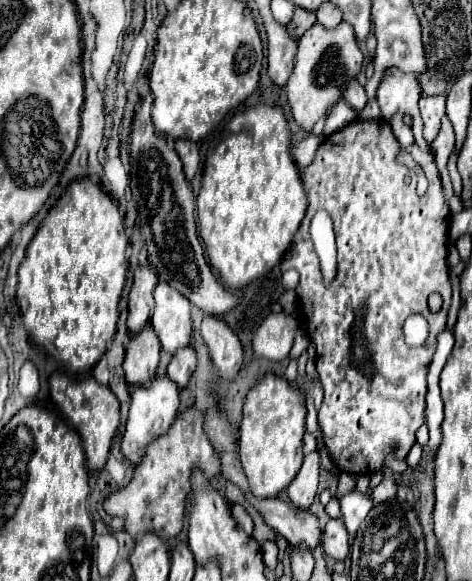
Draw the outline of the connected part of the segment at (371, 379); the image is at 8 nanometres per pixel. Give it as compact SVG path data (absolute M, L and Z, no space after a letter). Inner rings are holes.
M357 120L357 122L351 122L349 126L345 126L343 130L327 136L323 140L323 144L319 146L319 150L317 150L315 160L305 170L301 170L301 180L303 180L303 186L305 186L305 194L307 194L309 204L307 204L305 218L303 218L303 222L301 222L301 226L299 226L295 238L293 238L293 244L291 244L291 248L287 250L287 254L283 258L281 270L285 272L285 270L295 268L299 272L299 286L295 290L295 294L297 294L297 308L299 308L299 320L305 326L305 332L309 334L309 338L313 338L313 342L317 346L315 366L317 366L317 372L321 376L323 390L325 390L325 398L323 398L323 404L321 404L321 410L319 410L319 428L321 428L321 434L323 434L325 448L333 464L340 471L353 475L368 475L383 470L385 458L391 452L391 444L393 442L397 442L397 460L405 460L407 452L415 444L415 432L417 432L417 428L425 422L423 410L425 410L425 392L427 392L427 382L425 382L427 366L429 366L431 356L433 356L433 350L435 350L435 336L447 326L447 312L449 312L449 300L451 300L449 268L447 268L447 224L449 224L449 208L443 202L441 180L439 180L439 174L437 174L437 166L435 166L433 154L421 152L417 144L413 144L409 148L401 148L401 144L397 142L397 138L391 132L391 126L387 122L383 122L383 120L371 120L371 122ZM401 152L409 152L413 156L413 162L425 172L427 182L429 182L429 188L427 188L425 196L417 196L415 194L415 176L413 176L413 172L407 166L399 164L399 160L397 160ZM317 210L327 210L329 216L333 218L333 224L335 224L335 236L337 236L337 276L335 276L331 288L323 288L323 284L321 284L319 260L317 260L317 256L313 252L313 246L311 246L311 240L309 240L309 224L311 224L311 218L313 218L313 214ZM433 292L437 292L443 298L443 304L441 304L441 310L439 312L433 312L429 308L429 296ZM411 314L423 314L427 318L427 322L429 322L429 338L419 348L409 348L403 342L403 334L401 334L403 322Z

